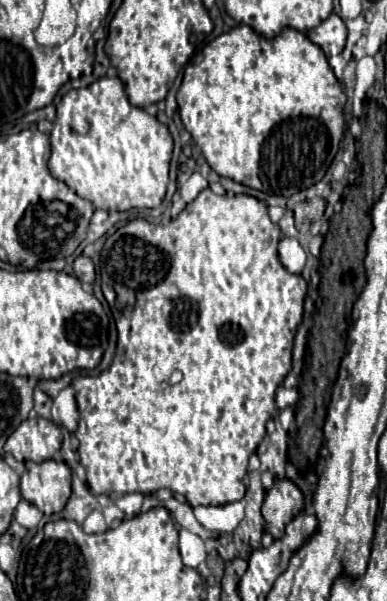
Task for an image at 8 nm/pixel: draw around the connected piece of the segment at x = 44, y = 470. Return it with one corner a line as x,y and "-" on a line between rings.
28,461
20,479
20,491
26,501
52,515
64,509
70,497
70,479
70,467
64,461

